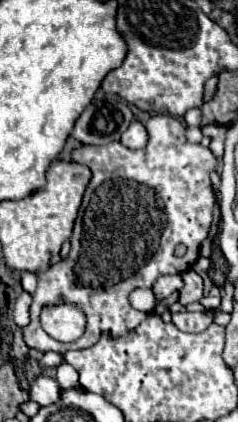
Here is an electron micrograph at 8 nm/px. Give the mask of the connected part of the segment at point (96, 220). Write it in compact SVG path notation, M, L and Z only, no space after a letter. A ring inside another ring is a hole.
M154 115L146 121L148 129L148 145L144 149L132 151L126 149L122 143L114 141L114 145L82 145L80 149L72 151L72 159L88 165L92 171L92 179L84 193L84 201L80 205L74 231L70 237L70 253L60 263L48 267L46 271L38 273L38 287L34 291L34 301L30 307L30 325L22 327L24 343L36 351L56 351L64 353L68 349L86 349L100 341L102 333L108 333L112 339L118 339L130 331L134 331L148 313L136 311L128 295L138 287L152 287L160 275L176 275L188 271L196 259L200 257L200 243L208 237L212 225L212 181L210 173L218 171L218 157L200 143L190 143L184 137L184 125L170 117L170 115ZM68 303L84 311L88 325L84 335L76 343L60 343L52 339L40 323L40 311L46 305L60 305Z

